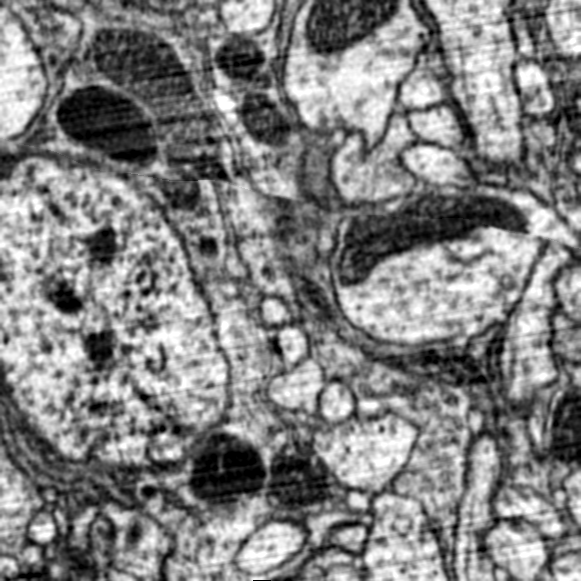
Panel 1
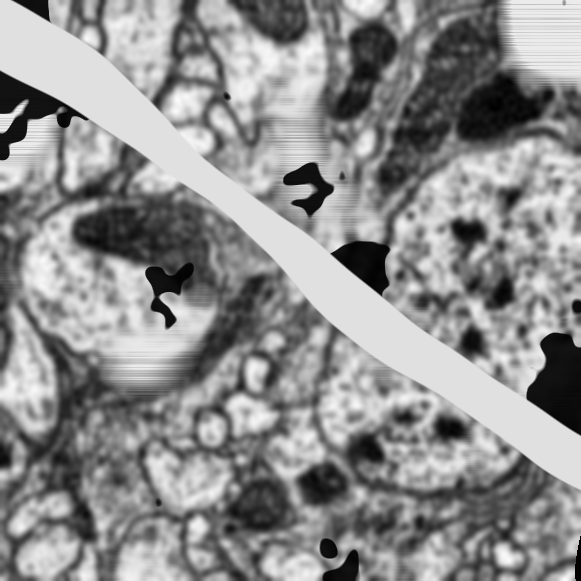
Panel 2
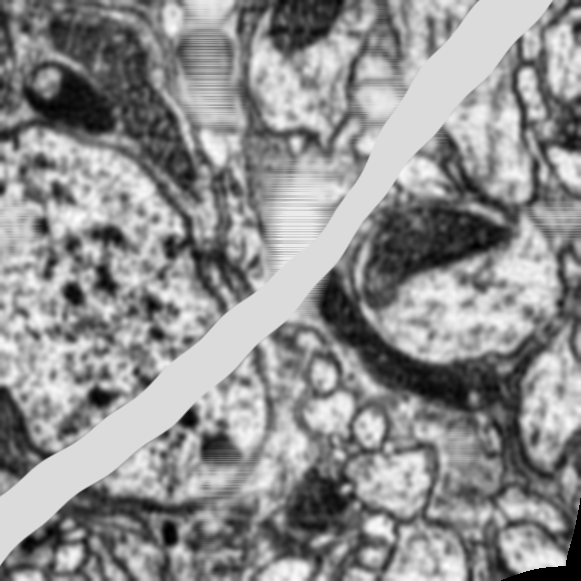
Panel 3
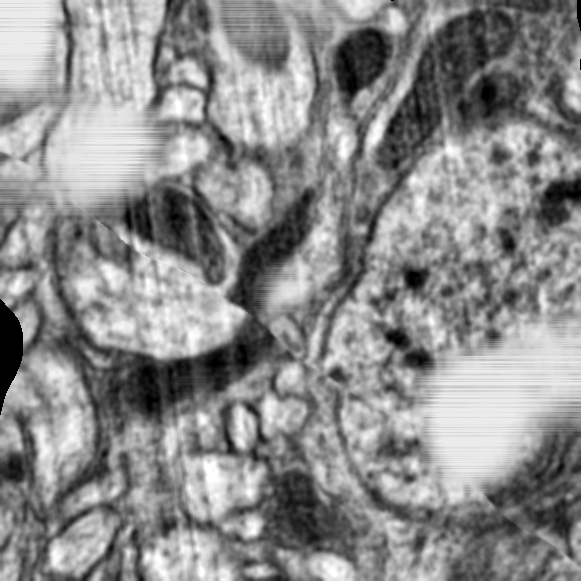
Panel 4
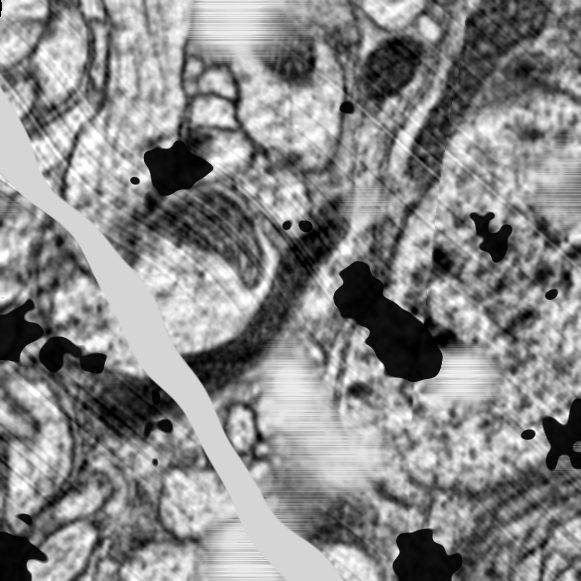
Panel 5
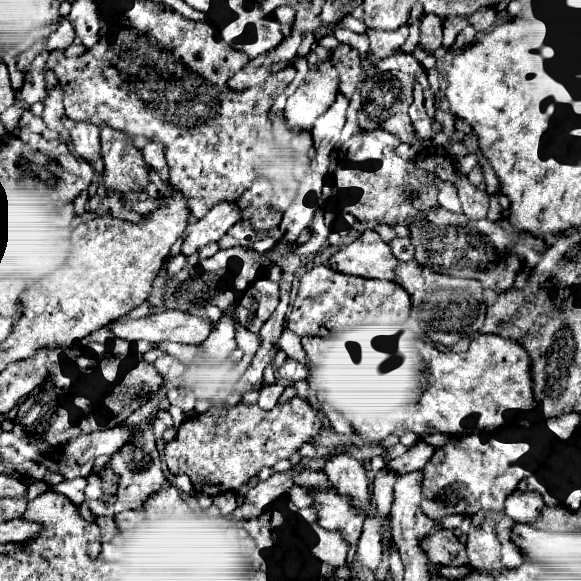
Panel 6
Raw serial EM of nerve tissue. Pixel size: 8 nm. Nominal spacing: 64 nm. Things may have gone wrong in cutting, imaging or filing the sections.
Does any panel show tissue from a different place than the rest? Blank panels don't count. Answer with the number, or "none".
6

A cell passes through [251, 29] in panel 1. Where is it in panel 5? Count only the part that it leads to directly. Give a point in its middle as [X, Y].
[395, 13]

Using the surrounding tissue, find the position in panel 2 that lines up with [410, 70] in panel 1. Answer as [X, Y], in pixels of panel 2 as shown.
[204, 46]

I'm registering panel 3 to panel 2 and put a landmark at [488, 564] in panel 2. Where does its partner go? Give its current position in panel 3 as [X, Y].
[96, 562]

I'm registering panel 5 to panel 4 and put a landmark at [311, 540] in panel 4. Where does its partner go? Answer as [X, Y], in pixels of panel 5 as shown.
[317, 533]

